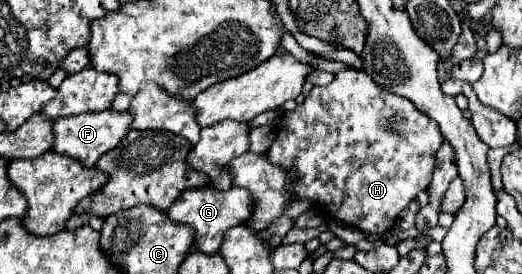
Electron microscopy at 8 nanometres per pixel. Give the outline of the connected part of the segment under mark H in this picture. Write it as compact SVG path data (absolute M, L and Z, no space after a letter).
M346 68L340 70L334 80L328 86L314 86L312 92L304 98L304 102L300 106L296 106L296 110L286 112L278 124L278 136L272 144L272 148L268 150L268 158L270 162L282 166L282 168L294 168L296 170L296 182L294 192L298 194L298 198L310 198L312 202L322 204L332 216L336 216L338 220L342 220L344 224L358 228L366 234L384 234L386 230L390 230L398 218L398 214L416 198L418 192L422 192L428 184L430 184L430 176L434 170L434 156L438 152L438 148L442 146L442 134L438 132L438 124L434 124L434 120L430 120L426 114L418 112L414 108L414 104L408 104L408 100L400 100L400 96L392 94L392 92L382 92L382 88L378 88L378 84L374 84L374 80L370 80L370 76L366 76L362 70L354 70L354 68Z

